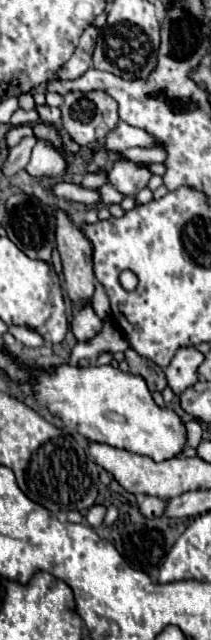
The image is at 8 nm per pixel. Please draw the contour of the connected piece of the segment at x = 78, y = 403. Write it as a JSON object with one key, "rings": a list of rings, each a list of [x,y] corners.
{"rings":[[[59,364],[55,376],[41,374],[37,382],[21,384],[19,390],[33,396],[35,402],[49,410],[53,418],[61,420],[67,430],[77,432],[85,440],[125,448],[149,456],[155,462],[179,456],[187,444],[187,430],[181,416],[175,410],[169,410],[169,406],[157,406],[147,382],[139,374],[121,372],[113,366],[75,368]]]}

